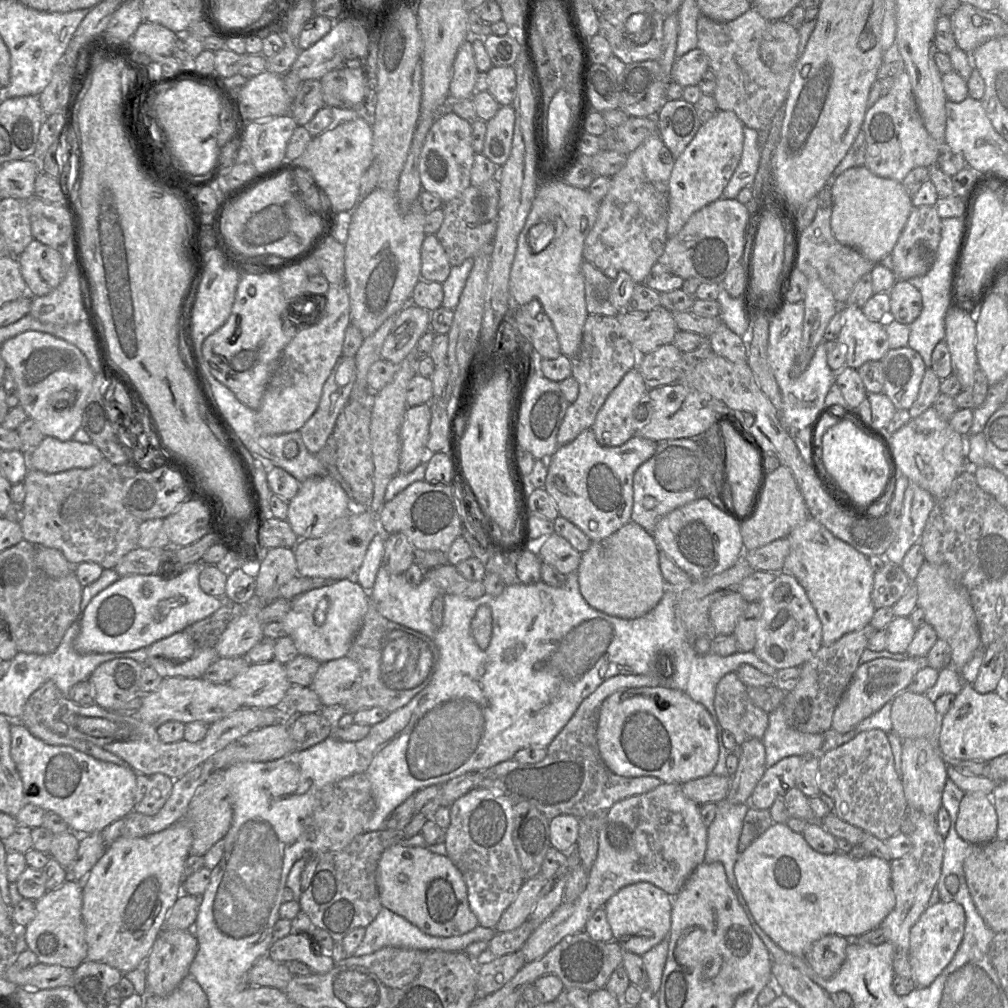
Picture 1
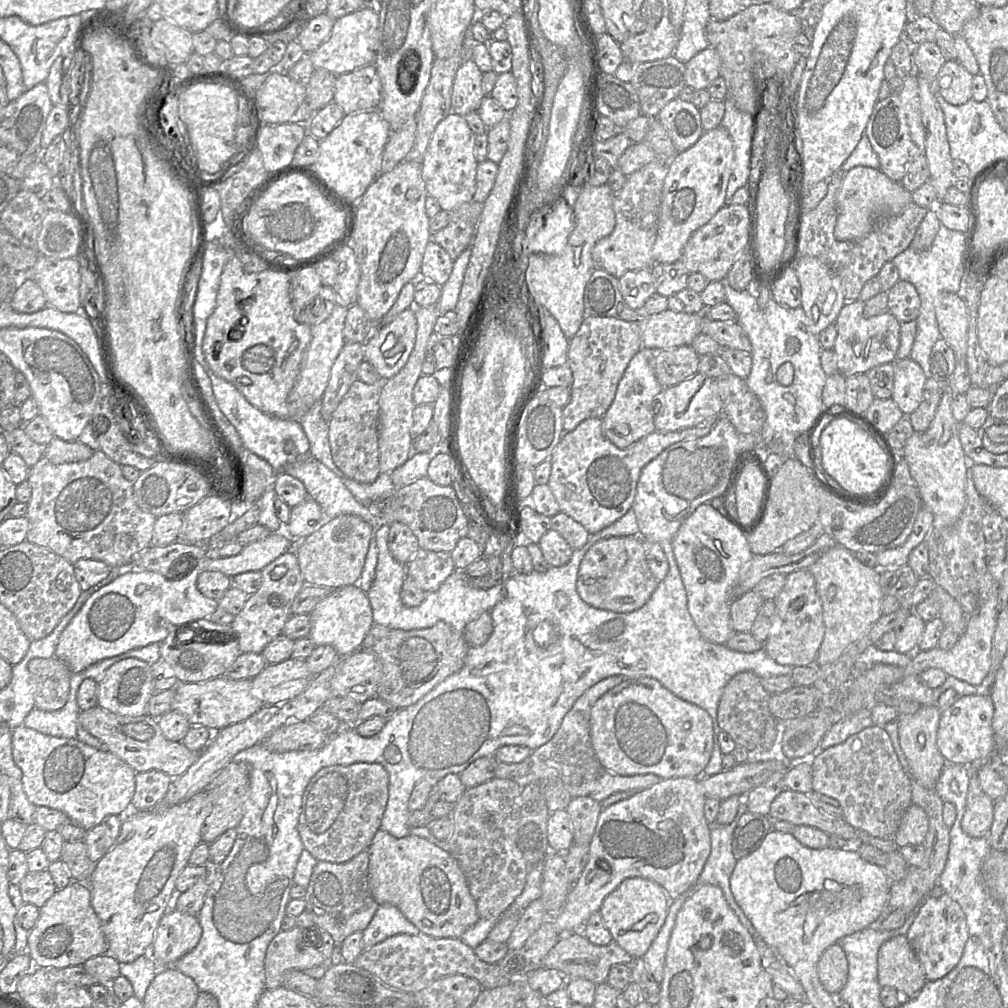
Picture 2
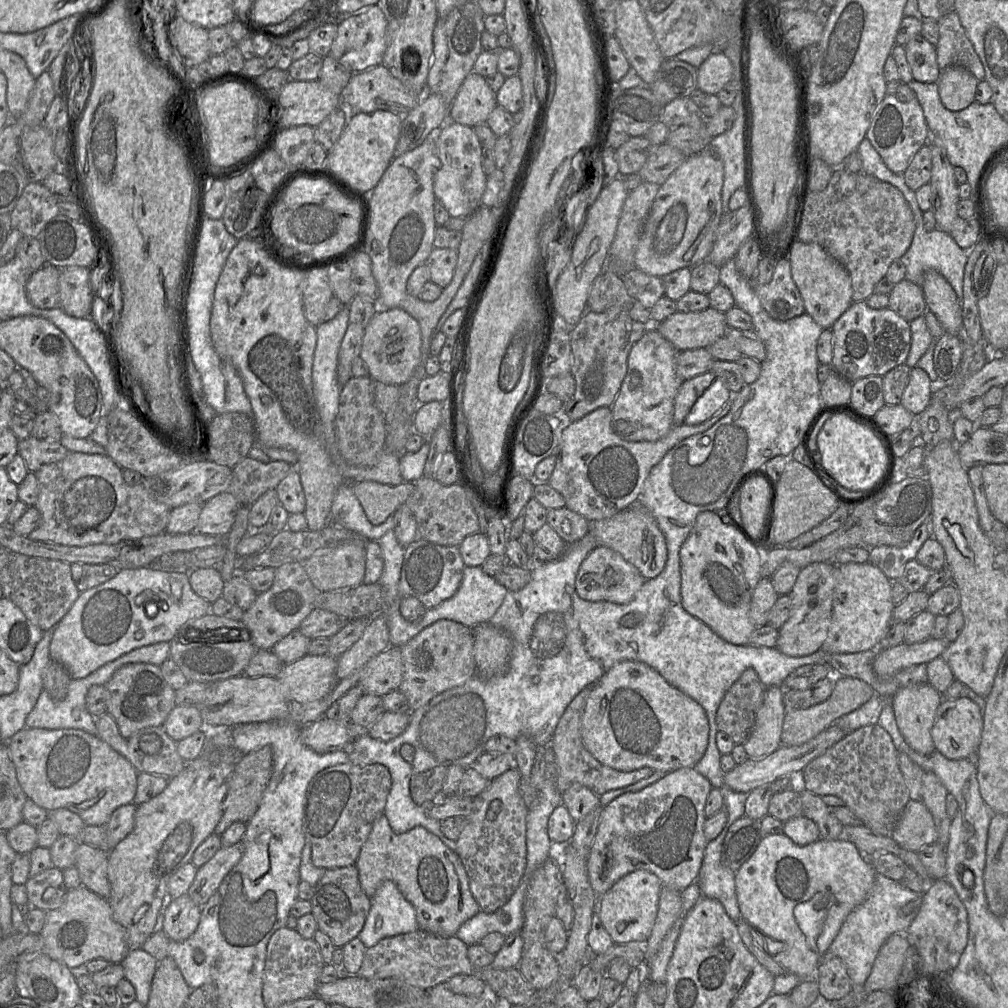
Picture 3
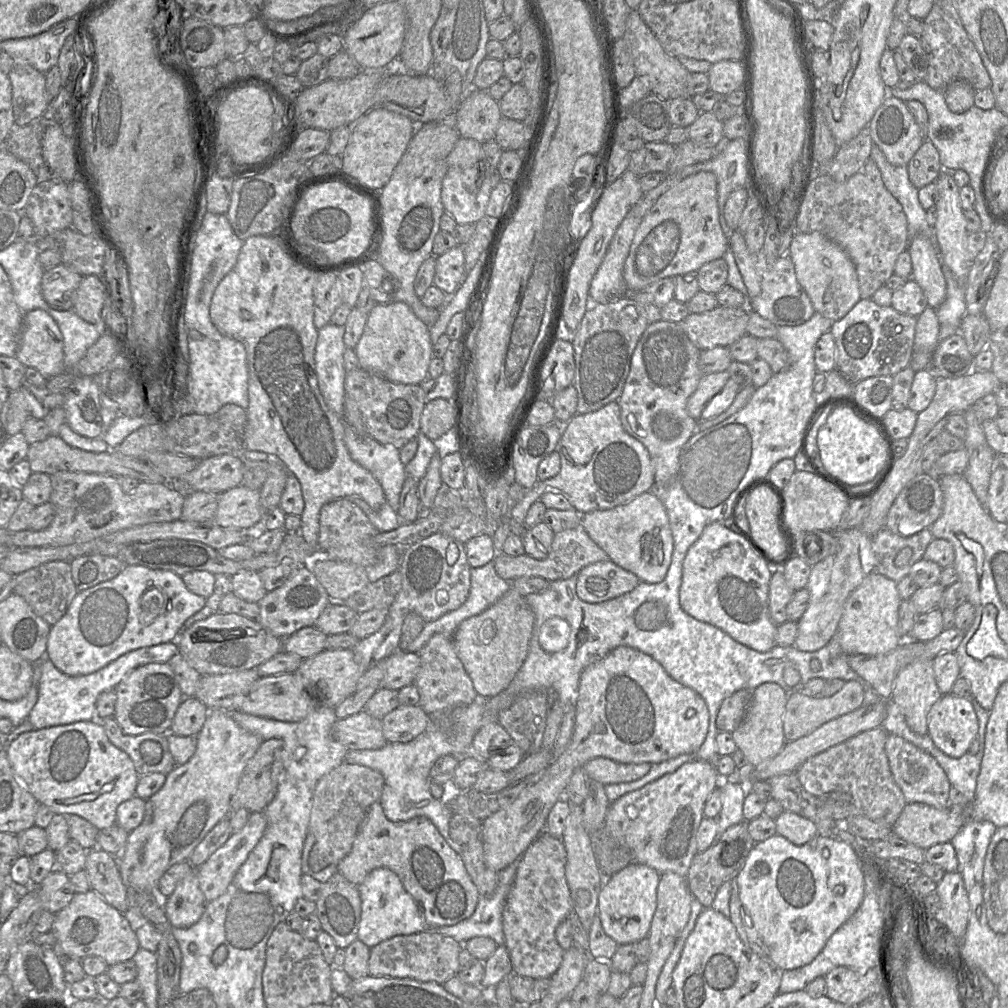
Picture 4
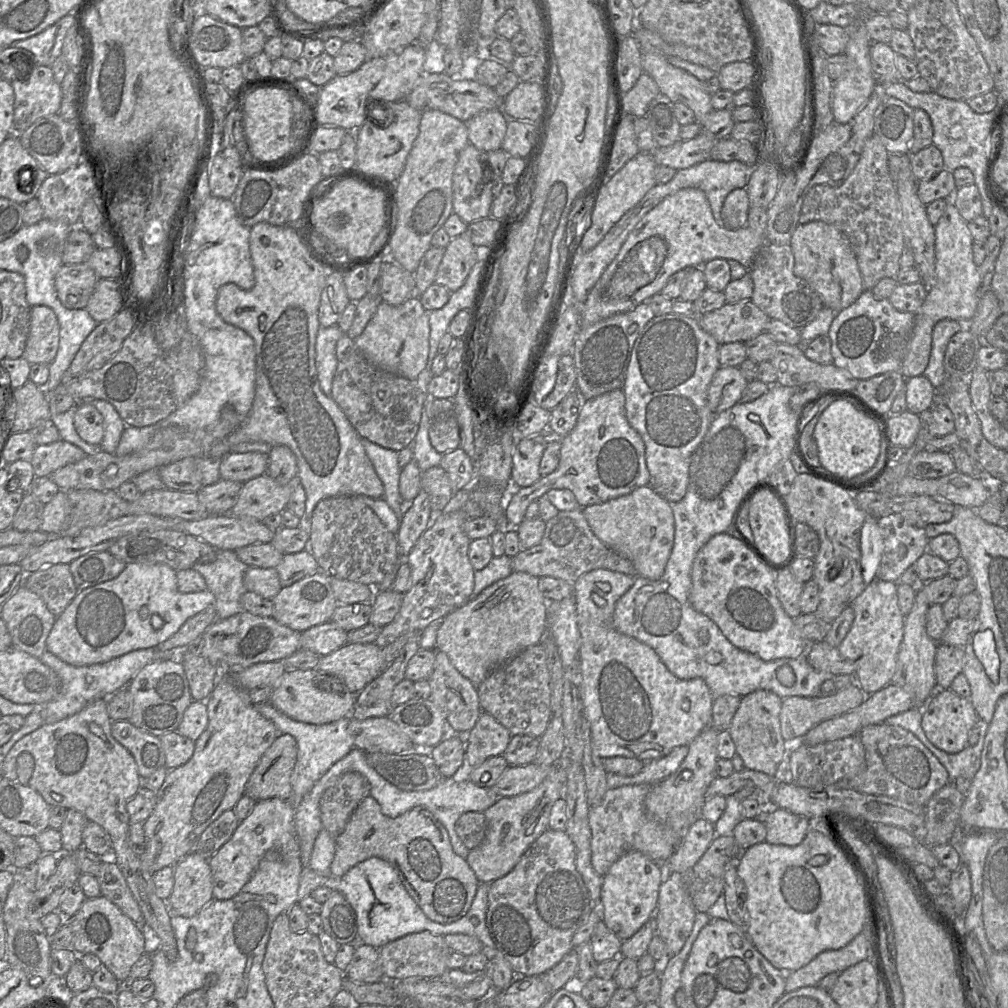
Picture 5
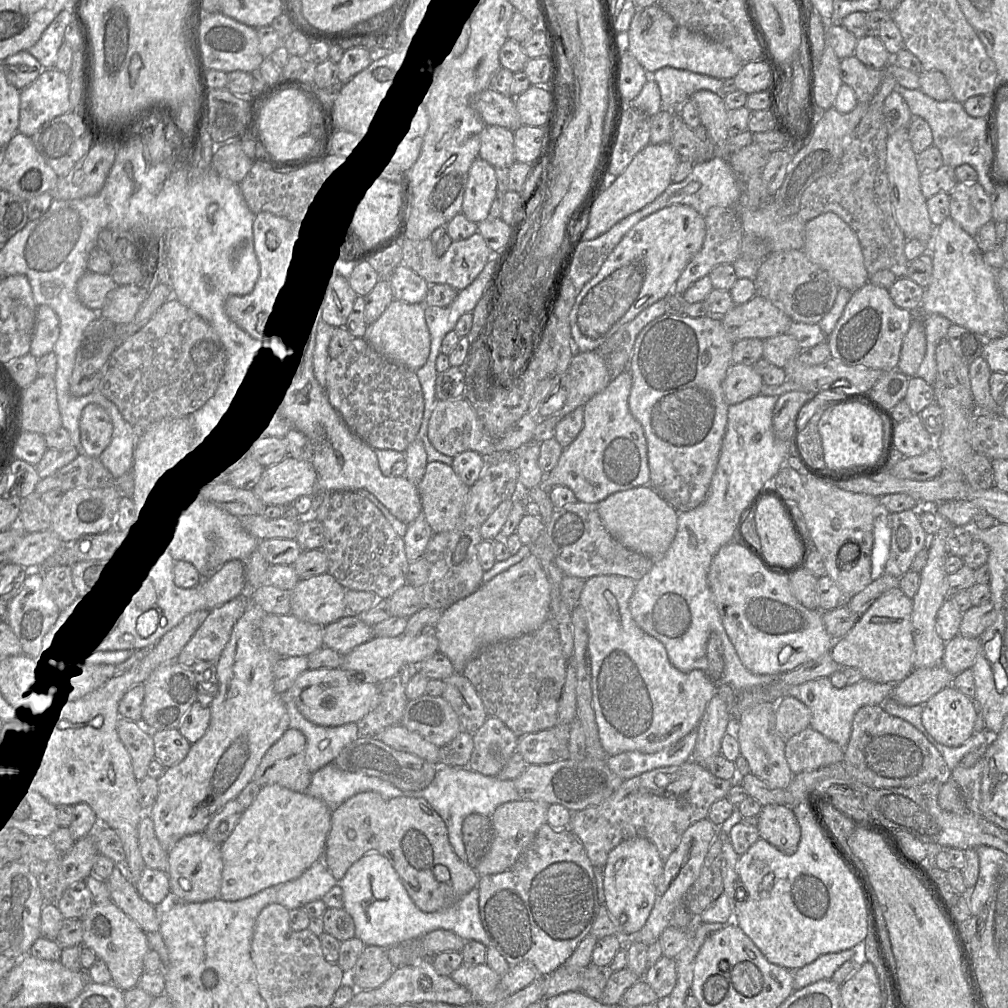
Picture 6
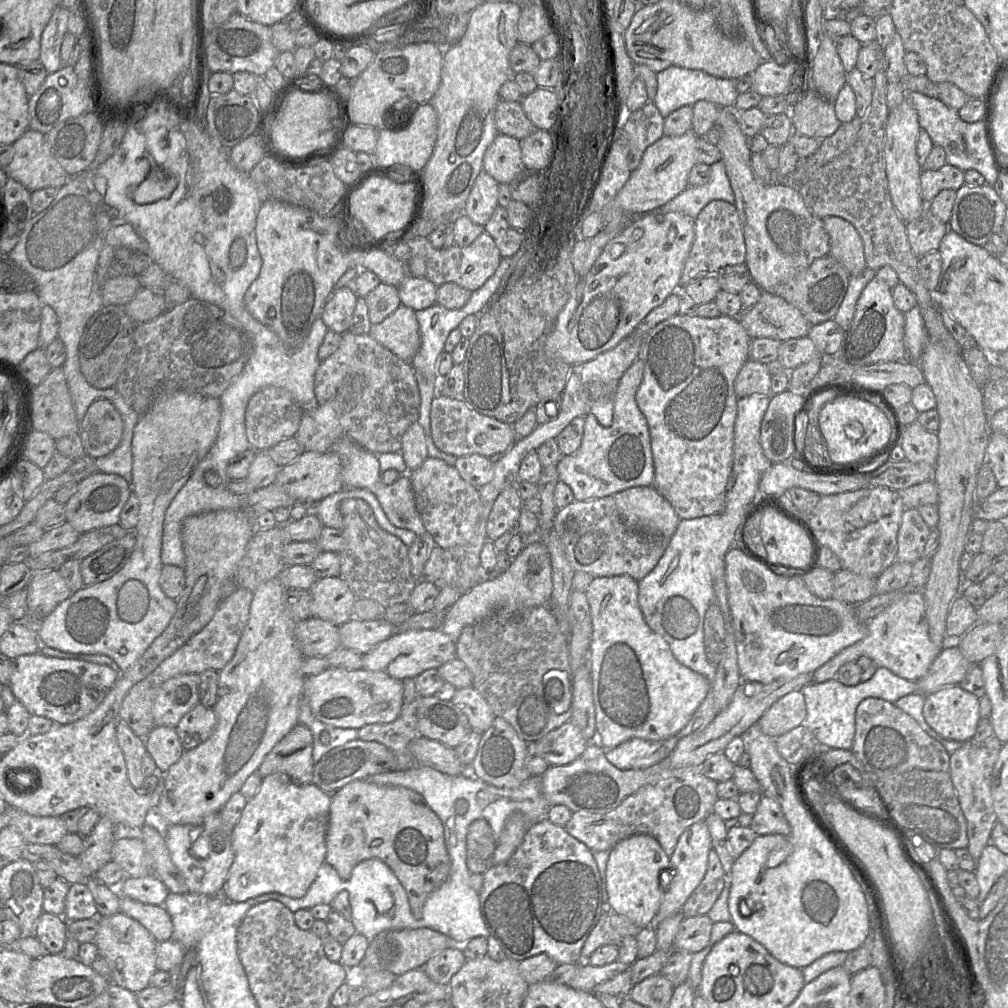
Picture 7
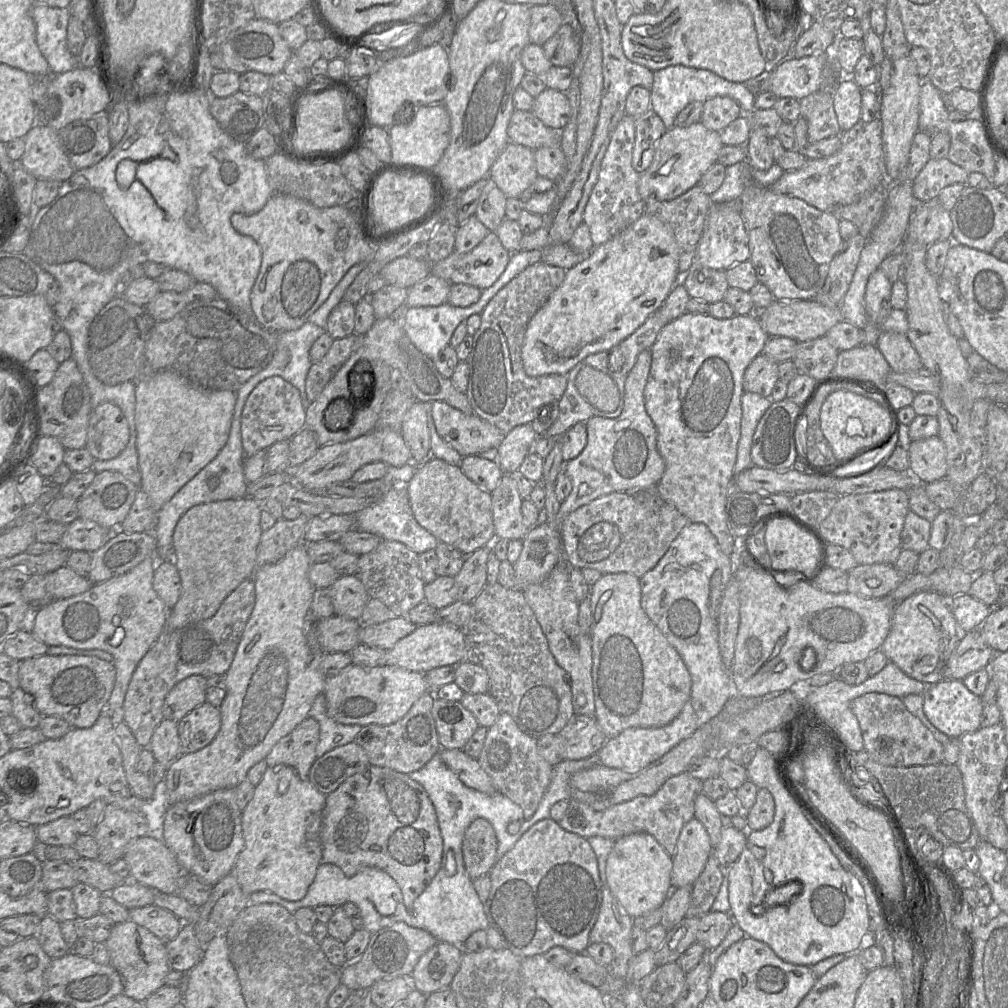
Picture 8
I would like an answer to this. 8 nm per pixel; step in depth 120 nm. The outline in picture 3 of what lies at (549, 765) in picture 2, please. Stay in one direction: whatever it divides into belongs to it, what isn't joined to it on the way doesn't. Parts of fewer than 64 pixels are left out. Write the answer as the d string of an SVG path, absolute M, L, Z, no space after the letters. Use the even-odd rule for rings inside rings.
M591 686L578 693L569 703L561 716L554 735L547 749L550 750L557 766L557 787L562 792L572 784L581 784L591 789L596 795L601 796L607 791L627 787L644 778L648 778L654 772L653 769L644 767L633 771L619 771L600 763L585 748L581 737L581 718L590 693Z

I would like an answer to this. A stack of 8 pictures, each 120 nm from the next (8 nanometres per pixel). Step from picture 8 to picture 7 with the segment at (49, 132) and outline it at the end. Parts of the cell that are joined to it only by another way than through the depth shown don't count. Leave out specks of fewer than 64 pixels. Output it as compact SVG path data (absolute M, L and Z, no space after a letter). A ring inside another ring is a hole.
M27 129L12 145L14 156L5 167L5 172L9 178L21 183L30 192L46 187L59 188L71 177L53 156L45 134Z

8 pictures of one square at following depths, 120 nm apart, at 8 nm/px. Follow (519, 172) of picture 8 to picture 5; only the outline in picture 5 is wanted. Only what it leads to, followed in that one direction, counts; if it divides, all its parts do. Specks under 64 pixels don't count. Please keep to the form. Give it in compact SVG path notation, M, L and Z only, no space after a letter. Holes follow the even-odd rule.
M502 109L482 111L465 123L470 144L484 152L501 149L508 124Z

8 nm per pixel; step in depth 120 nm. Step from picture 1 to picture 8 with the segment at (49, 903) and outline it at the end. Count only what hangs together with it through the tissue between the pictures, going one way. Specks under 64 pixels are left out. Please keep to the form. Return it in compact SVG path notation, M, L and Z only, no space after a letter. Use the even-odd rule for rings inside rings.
M128 920L117 923L105 941L110 964L121 977L123 993L136 1001L144 1002L152 993L165 985L170 969L166 944L148 929Z

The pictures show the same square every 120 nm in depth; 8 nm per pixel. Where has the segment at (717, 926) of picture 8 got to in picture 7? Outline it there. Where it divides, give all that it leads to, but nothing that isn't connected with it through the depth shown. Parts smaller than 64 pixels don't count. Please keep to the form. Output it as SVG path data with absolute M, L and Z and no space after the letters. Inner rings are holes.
M708 915L683 917L673 941L675 951L696 953L709 943L713 922Z

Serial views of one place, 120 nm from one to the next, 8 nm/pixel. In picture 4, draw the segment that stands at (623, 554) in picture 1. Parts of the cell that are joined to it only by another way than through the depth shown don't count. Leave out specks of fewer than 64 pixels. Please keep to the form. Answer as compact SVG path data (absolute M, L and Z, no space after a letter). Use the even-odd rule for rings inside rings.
M611 560L589 564L577 573L577 596L587 603L601 603L632 591L640 580Z

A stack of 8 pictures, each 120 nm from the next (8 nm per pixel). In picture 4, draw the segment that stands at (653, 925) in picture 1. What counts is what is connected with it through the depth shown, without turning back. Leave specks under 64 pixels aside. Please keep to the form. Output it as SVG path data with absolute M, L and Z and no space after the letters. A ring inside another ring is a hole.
M632 862L611 877L605 878L599 893L597 914L605 933L618 945L636 943L648 937L657 907L660 875L658 871L647 865Z

